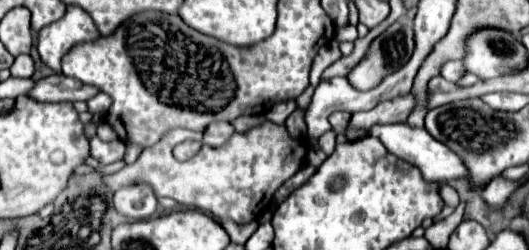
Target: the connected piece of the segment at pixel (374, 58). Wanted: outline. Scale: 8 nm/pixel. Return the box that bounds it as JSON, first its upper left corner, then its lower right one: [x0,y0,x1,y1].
[348,22,414,92]

